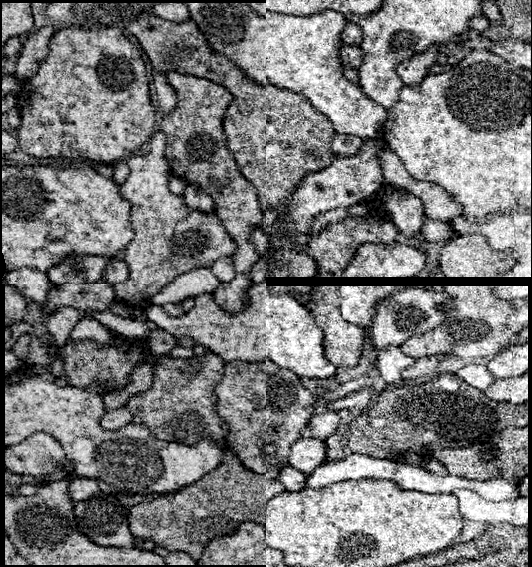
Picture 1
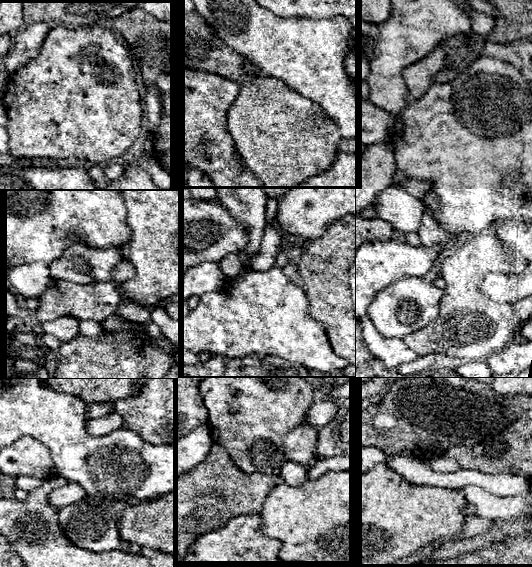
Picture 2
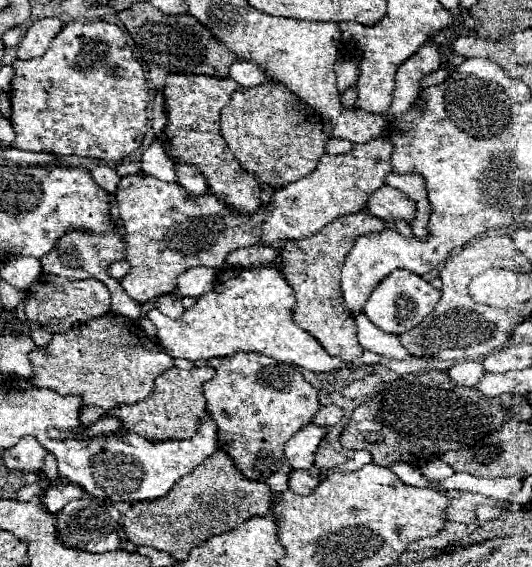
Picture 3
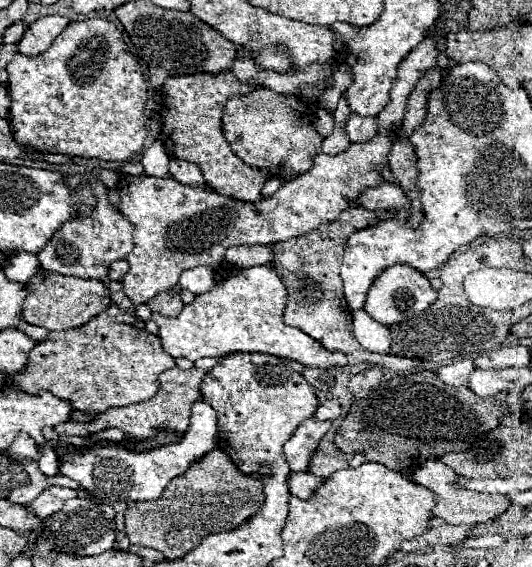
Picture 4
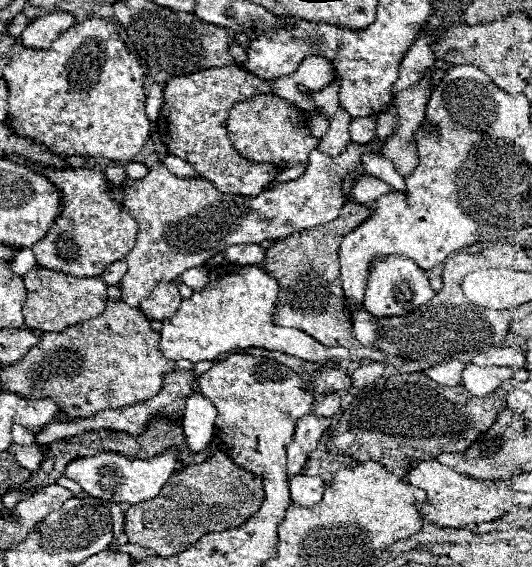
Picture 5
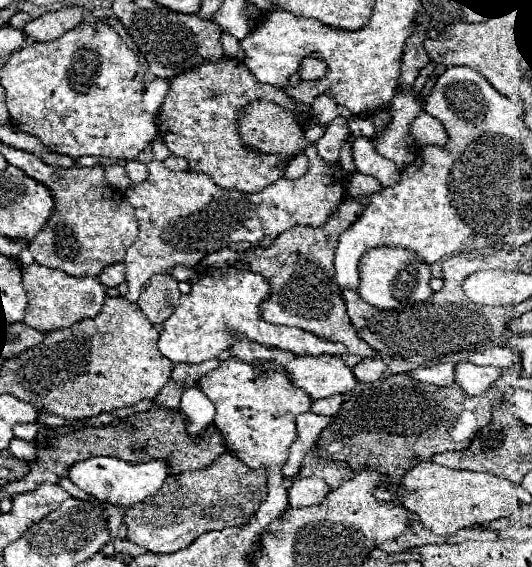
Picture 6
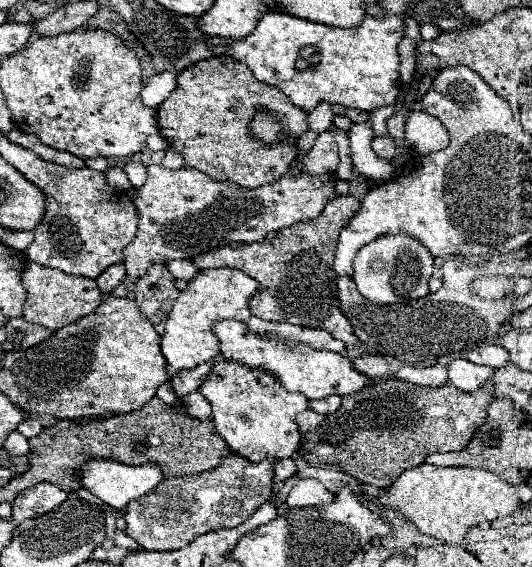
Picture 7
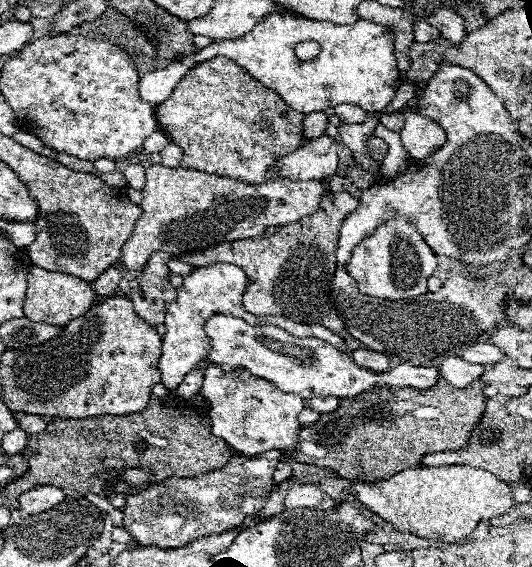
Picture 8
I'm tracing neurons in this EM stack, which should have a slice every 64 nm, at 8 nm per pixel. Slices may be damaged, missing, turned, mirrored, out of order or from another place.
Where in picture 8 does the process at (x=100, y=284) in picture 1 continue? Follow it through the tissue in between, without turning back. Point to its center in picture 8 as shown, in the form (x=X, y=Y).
(x=53, y=298)

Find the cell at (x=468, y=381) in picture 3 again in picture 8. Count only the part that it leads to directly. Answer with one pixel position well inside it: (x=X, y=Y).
(x=305, y=366)

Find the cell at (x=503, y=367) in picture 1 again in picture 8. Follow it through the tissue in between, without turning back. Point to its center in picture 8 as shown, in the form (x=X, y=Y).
(x=488, y=355)

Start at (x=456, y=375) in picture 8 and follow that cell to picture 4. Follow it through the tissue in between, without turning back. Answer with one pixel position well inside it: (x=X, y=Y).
(x=485, y=383)

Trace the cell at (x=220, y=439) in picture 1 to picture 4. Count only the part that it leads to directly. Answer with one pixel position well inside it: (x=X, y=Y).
(x=169, y=411)

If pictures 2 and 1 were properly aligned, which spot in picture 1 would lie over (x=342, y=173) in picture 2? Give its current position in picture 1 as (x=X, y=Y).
(x=333, y=169)

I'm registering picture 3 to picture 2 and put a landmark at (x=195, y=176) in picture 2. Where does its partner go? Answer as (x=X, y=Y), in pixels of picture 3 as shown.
(x=188, y=179)

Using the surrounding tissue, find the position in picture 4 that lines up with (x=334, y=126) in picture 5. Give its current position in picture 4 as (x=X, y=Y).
(x=334, y=126)

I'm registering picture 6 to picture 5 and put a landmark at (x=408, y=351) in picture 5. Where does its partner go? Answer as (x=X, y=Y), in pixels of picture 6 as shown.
(x=408, y=351)

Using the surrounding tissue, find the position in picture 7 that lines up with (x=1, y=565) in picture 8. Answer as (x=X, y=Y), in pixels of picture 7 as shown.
(x=1, y=565)

